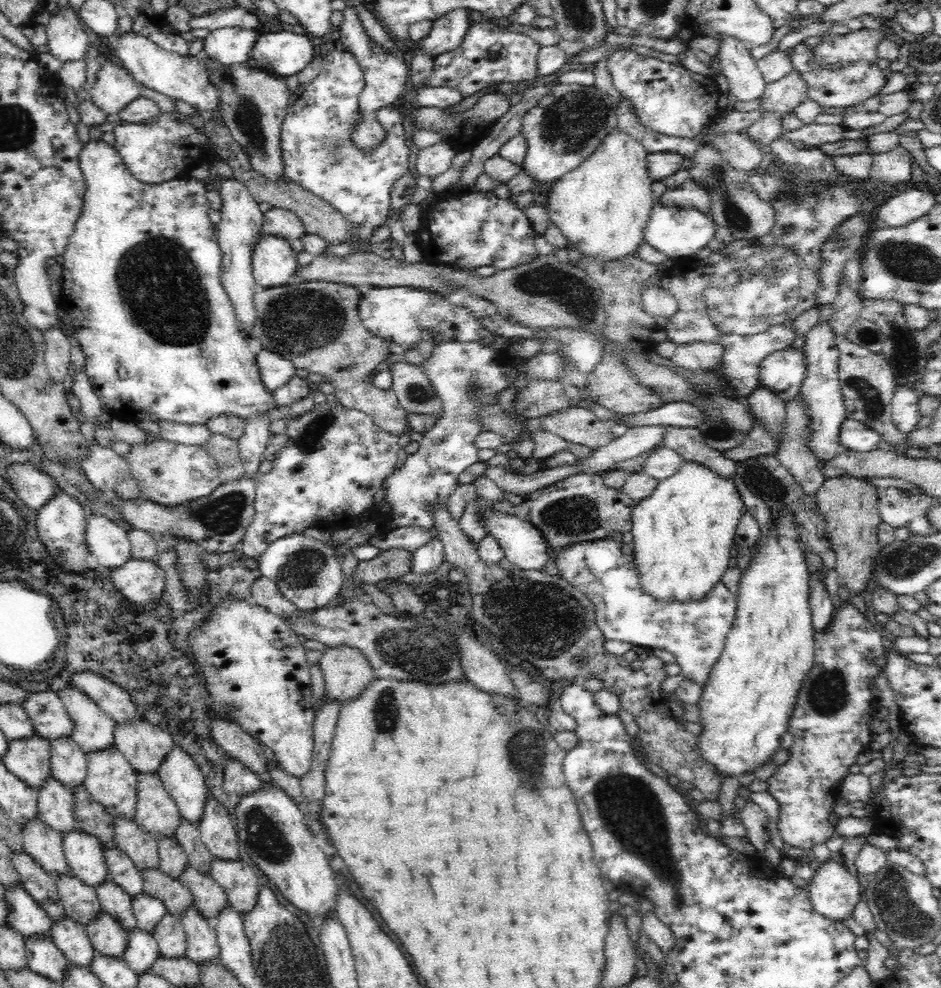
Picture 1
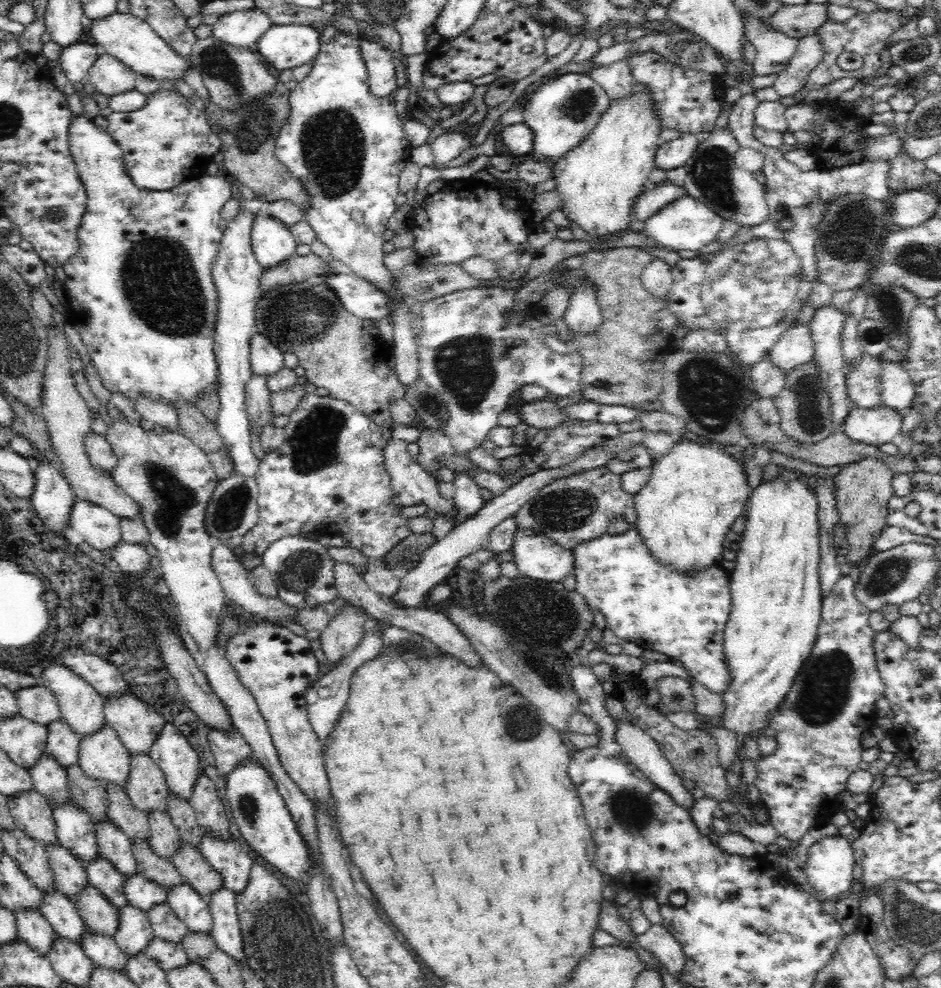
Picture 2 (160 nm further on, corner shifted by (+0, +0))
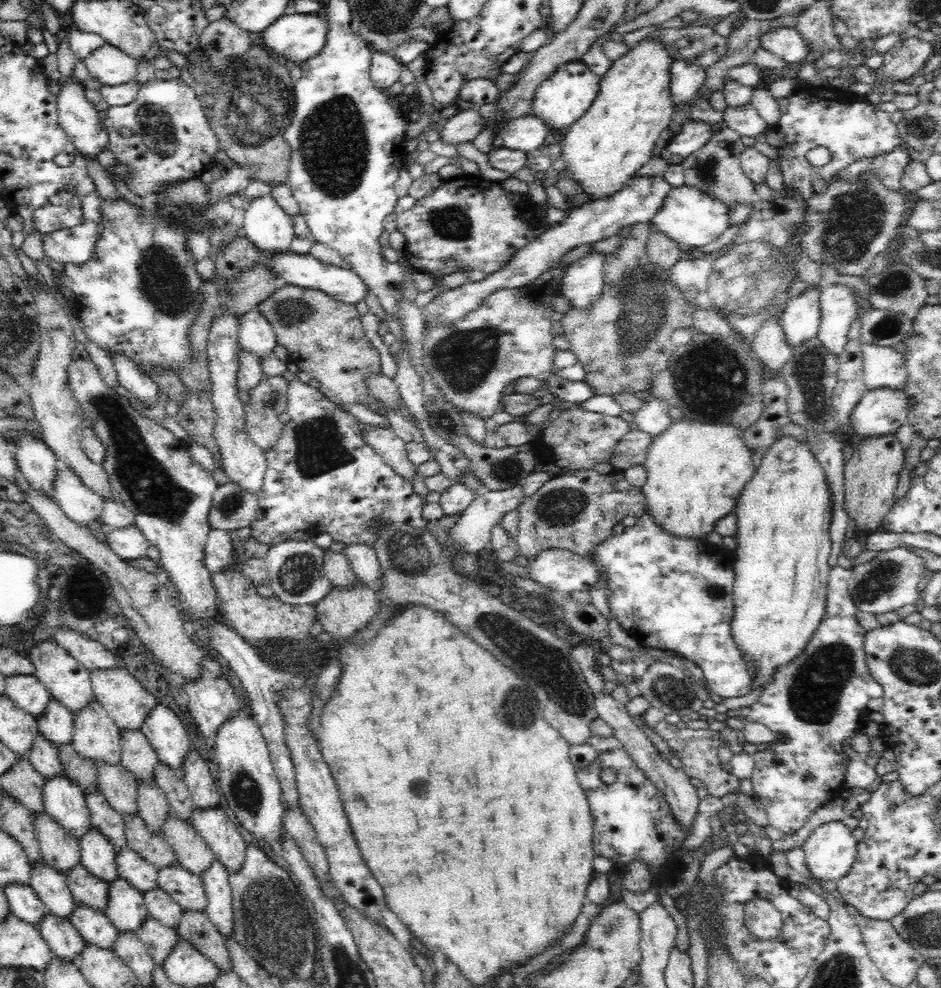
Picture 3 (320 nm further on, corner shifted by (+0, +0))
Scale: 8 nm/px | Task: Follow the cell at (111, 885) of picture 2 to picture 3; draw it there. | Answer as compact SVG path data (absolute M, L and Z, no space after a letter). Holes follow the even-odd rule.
M92 826L79 838L79 843L80 863L84 868L104 882L113 883L119 872L115 861L117 852L110 839Z

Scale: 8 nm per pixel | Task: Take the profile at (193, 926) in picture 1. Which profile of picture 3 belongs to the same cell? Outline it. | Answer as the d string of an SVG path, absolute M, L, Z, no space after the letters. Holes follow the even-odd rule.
M176 863L159 869L157 883L177 902L183 912L205 912L207 896L200 875Z

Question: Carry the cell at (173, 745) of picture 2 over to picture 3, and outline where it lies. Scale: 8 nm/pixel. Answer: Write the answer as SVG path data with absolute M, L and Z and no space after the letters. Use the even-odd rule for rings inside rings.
M158 700L155 705L156 708L148 714L139 729L146 735L162 763L181 769L192 747L186 725L168 706L163 706Z

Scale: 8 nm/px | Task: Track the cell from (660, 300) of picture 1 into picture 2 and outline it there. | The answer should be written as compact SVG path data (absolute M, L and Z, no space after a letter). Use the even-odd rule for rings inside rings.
M653 257L651 262L644 267L641 274L642 285L646 292L650 293L650 296L668 302L667 298L673 285L672 267L657 257Z

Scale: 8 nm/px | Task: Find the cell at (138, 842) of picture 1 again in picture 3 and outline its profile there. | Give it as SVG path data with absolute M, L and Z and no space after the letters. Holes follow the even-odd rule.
M96 761L97 781L100 792L108 799L108 803L116 809L122 818L124 815L137 814L136 775L126 770L120 762L110 765L104 761Z

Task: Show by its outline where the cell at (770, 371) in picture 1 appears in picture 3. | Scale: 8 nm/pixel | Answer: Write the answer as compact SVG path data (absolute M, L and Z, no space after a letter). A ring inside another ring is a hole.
M818 285L809 286L807 291L798 297L789 297L786 308L779 316L780 324L784 329L784 339L792 348L802 346L817 336L820 326L820 293L822 289Z

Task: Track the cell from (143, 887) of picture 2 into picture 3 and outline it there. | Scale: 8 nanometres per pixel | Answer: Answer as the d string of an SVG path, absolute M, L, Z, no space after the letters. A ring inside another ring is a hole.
M126 844L117 852L115 861L120 877L128 881L128 885L136 888L140 893L143 894L159 886L157 874L160 868L148 863L138 851L132 850L130 845Z

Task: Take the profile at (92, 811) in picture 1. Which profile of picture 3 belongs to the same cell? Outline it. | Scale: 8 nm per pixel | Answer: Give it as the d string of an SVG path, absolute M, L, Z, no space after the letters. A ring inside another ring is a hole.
M66 743L58 747L63 772L84 789L84 794L98 789L96 763L92 759L82 757L72 743Z

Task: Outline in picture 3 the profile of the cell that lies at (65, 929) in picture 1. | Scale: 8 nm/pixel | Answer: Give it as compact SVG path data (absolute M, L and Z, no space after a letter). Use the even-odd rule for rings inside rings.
M42 860L31 866L30 878L30 886L40 897L48 913L57 918L72 918L76 902L64 874Z

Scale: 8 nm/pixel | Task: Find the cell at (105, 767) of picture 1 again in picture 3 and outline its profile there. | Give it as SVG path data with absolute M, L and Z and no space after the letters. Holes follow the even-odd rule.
M96 698L80 714L73 715L73 747L85 759L104 761L110 765L121 762L121 728Z

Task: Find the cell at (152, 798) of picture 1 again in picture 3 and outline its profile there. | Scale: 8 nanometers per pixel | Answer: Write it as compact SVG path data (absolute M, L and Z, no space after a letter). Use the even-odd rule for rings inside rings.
M138 729L120 731L121 763L124 768L136 775L136 780L154 783L154 767L160 762L154 747L146 735Z

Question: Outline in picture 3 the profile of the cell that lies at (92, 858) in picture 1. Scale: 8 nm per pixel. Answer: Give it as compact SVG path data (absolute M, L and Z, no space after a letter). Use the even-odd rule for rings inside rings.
M66 773L46 779L42 796L48 815L62 825L62 828L70 831L76 839L79 840L93 826L84 789Z

